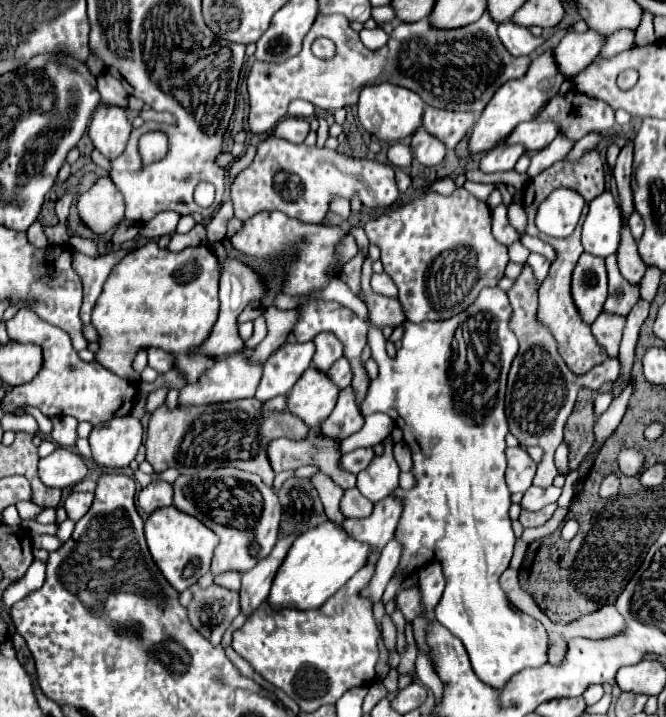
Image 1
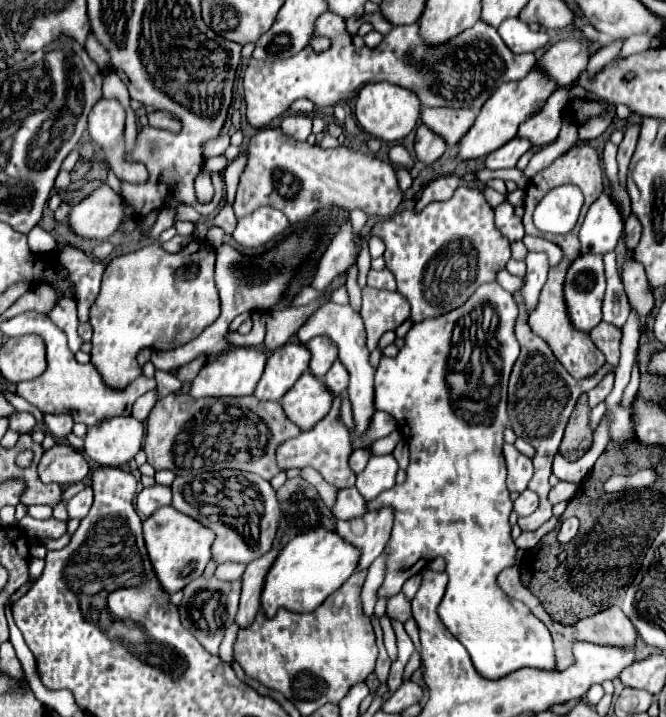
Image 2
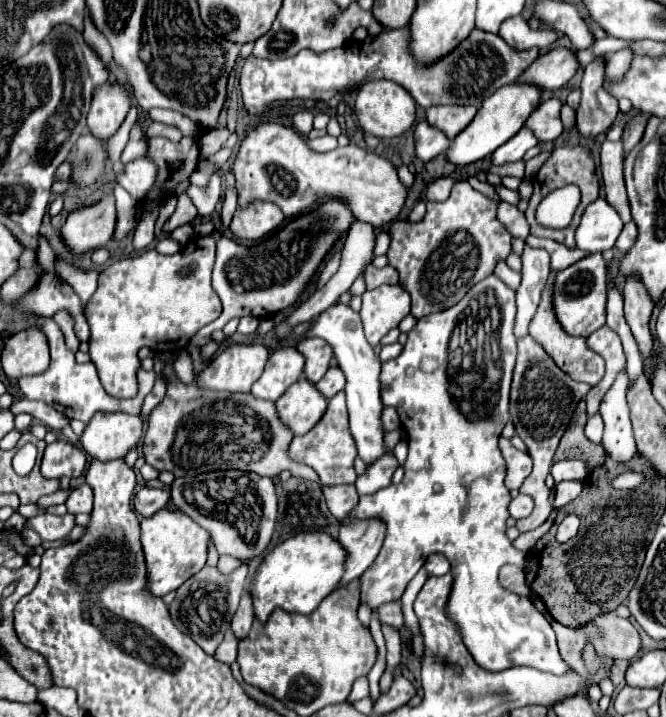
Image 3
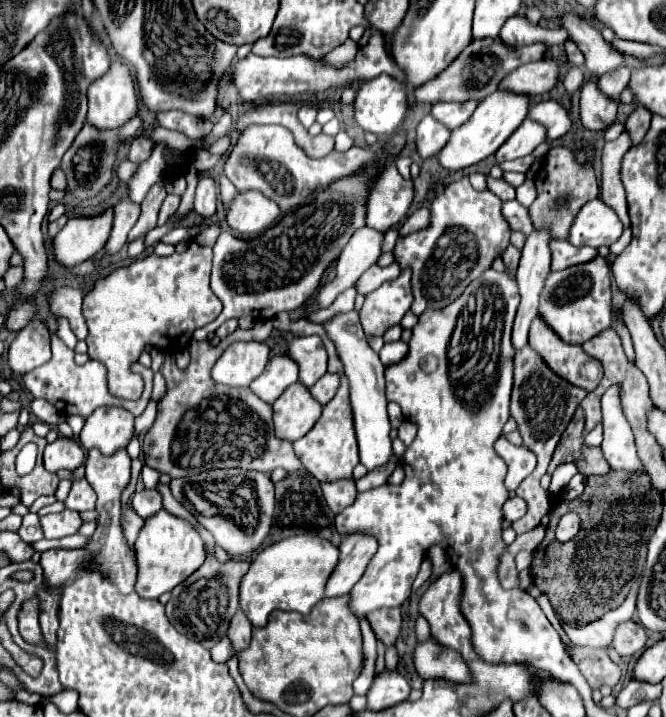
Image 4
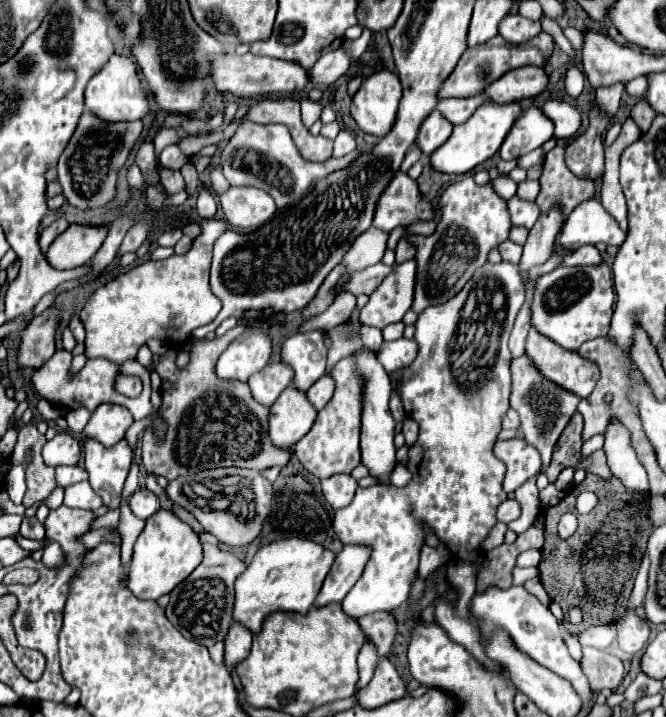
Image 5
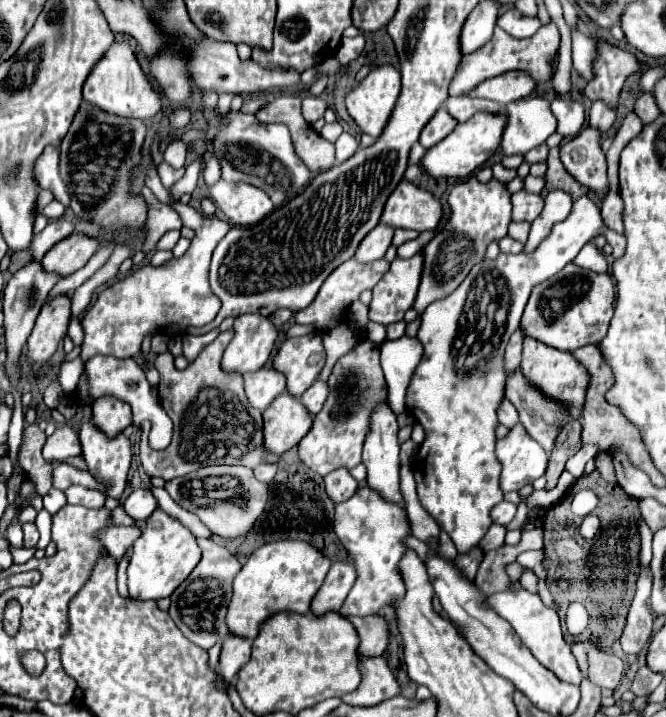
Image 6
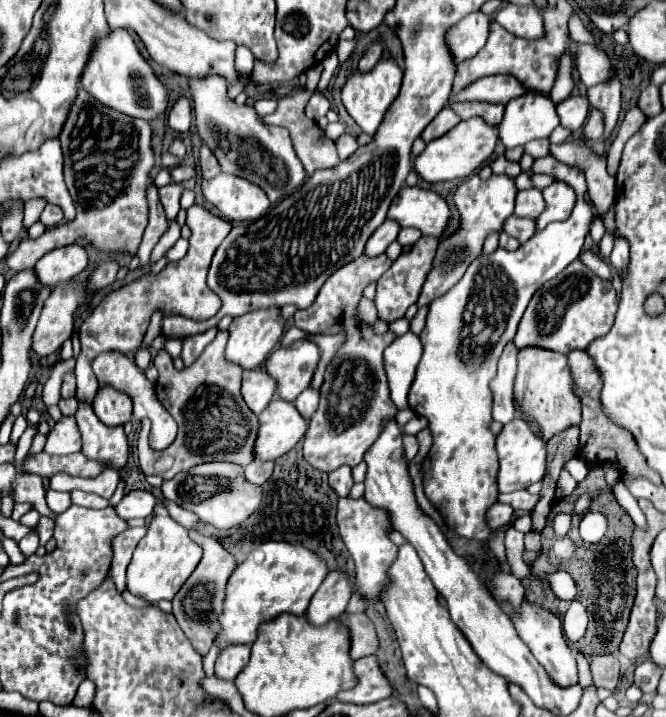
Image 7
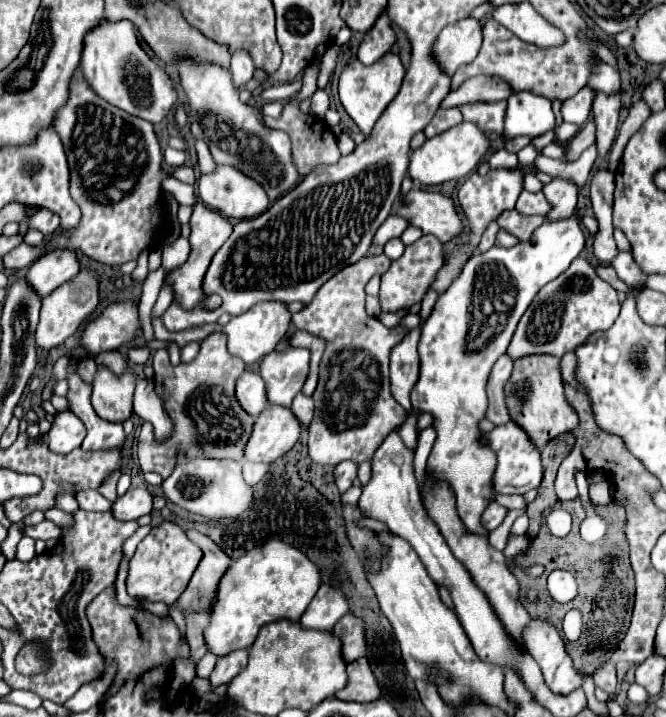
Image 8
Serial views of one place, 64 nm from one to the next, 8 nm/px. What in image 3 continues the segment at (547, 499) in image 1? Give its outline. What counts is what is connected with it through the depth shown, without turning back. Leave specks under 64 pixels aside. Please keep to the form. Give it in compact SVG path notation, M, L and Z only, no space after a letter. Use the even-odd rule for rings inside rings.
M560 482L552 488L552 504L556 508L572 502L582 490L582 482ZM518 494L518 496L514 496L514 500L510 502L510 508L508 508L508 510L510 510L510 516L512 516L512 518L520 520L520 518L530 516L532 508L534 508L534 500L532 500L528 494Z

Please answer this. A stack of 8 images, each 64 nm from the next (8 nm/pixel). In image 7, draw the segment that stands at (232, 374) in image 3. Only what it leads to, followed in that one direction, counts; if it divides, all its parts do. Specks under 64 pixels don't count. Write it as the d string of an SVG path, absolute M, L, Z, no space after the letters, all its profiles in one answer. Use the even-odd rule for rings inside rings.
M278 308L248 312L234 318L230 324L230 340L226 346L226 360L240 364L244 370L252 370L264 364L274 344L284 332L284 320Z

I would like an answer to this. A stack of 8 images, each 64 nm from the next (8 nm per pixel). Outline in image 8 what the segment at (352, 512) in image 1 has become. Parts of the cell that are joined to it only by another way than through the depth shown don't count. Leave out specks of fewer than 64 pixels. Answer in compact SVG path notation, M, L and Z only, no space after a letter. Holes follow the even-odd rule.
M342 462L334 468L334 482L336 482L340 494L346 492L354 484L354 480L356 480L356 464L354 462Z

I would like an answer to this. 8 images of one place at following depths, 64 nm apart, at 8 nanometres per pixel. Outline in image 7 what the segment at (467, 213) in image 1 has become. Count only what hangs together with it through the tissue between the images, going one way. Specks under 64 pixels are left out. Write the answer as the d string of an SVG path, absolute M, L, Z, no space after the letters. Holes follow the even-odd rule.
M472 174L464 184L460 184L456 188L452 198L454 198L454 204L460 212L460 226L452 236L440 238L432 270L428 272L428 278L422 286L418 302L416 302L418 308L428 306L432 300L444 296L464 276L468 264L472 264L472 260L476 260L482 254L482 246L484 246L486 236L490 232L498 232L498 234L502 232L504 222L508 220L508 216L512 216L516 192L518 190L516 190L512 178L496 176L496 174L492 174L488 180L480 180L476 174Z

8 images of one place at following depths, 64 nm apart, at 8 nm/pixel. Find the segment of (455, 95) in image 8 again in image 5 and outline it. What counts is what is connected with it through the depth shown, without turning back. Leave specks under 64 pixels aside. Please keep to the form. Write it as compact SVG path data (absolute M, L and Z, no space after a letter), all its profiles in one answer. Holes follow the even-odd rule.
M522 66L510 70L494 84L490 84L484 94L496 102L510 102L510 100L524 100L534 98L544 92L548 86L548 74L544 68L538 66Z

